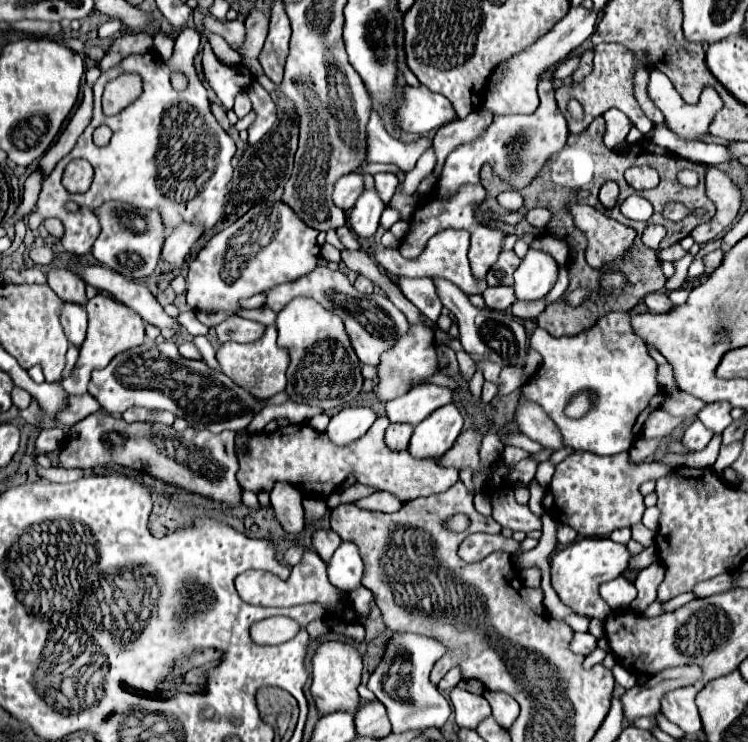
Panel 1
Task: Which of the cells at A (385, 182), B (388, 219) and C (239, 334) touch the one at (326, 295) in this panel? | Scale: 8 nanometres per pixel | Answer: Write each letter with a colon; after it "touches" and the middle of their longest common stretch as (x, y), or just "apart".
A: apart
B: apart
C: apart

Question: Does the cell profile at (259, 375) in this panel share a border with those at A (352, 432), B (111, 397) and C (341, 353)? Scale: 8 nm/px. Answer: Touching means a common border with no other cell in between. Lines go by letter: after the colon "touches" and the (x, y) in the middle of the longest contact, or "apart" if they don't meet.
A: apart
B: touches (240, 386)
C: touches (286, 351)

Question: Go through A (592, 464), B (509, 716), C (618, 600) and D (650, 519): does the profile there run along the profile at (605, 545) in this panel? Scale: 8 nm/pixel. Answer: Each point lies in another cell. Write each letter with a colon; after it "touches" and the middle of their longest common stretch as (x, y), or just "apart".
A: touches (593, 536)
B: apart
C: touches (601, 595)
D: apart

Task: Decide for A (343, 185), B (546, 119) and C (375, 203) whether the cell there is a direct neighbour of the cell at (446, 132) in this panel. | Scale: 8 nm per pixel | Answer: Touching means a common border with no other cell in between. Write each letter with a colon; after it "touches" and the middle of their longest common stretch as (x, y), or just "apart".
A: apart
B: touches (463, 143)
C: apart

